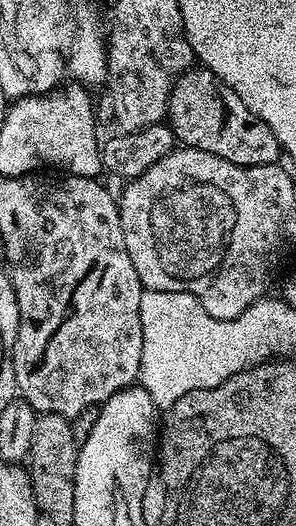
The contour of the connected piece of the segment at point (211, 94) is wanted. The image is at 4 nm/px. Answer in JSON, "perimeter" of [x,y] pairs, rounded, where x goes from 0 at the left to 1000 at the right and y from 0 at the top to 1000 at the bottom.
{"perimeter":[[[703,131],[615,133],[578,167],[557,222],[568,232],[578,228],[578,245],[605,266],[595,270],[635,283],[706,287],[706,295],[774,302],[774,310],[804,314],[922,314],[946,304],[936,257],[922,257],[922,249],[801,188],[791,173]]]}

